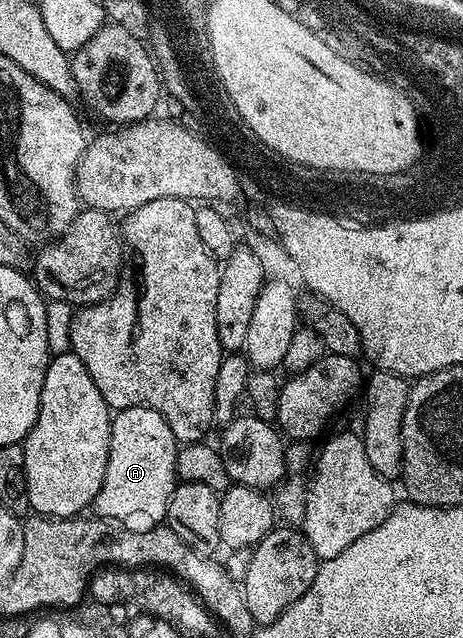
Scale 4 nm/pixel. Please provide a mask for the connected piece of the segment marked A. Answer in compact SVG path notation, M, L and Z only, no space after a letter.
M125 408L114 413L111 421L109 462L105 466L105 482L93 505L96 517L127 522L130 516L148 516L148 521L163 522L167 518L169 498L177 483L175 454L177 441L169 422L152 408Z

